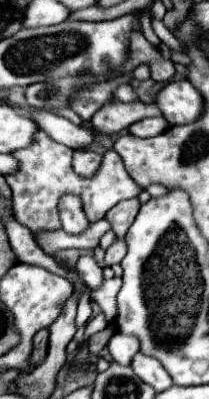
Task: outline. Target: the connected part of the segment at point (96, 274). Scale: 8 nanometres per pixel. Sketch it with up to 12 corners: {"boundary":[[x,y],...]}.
{"boundary":[[80,257],[76,271],[94,291],[102,285],[102,267],[94,257]]}

